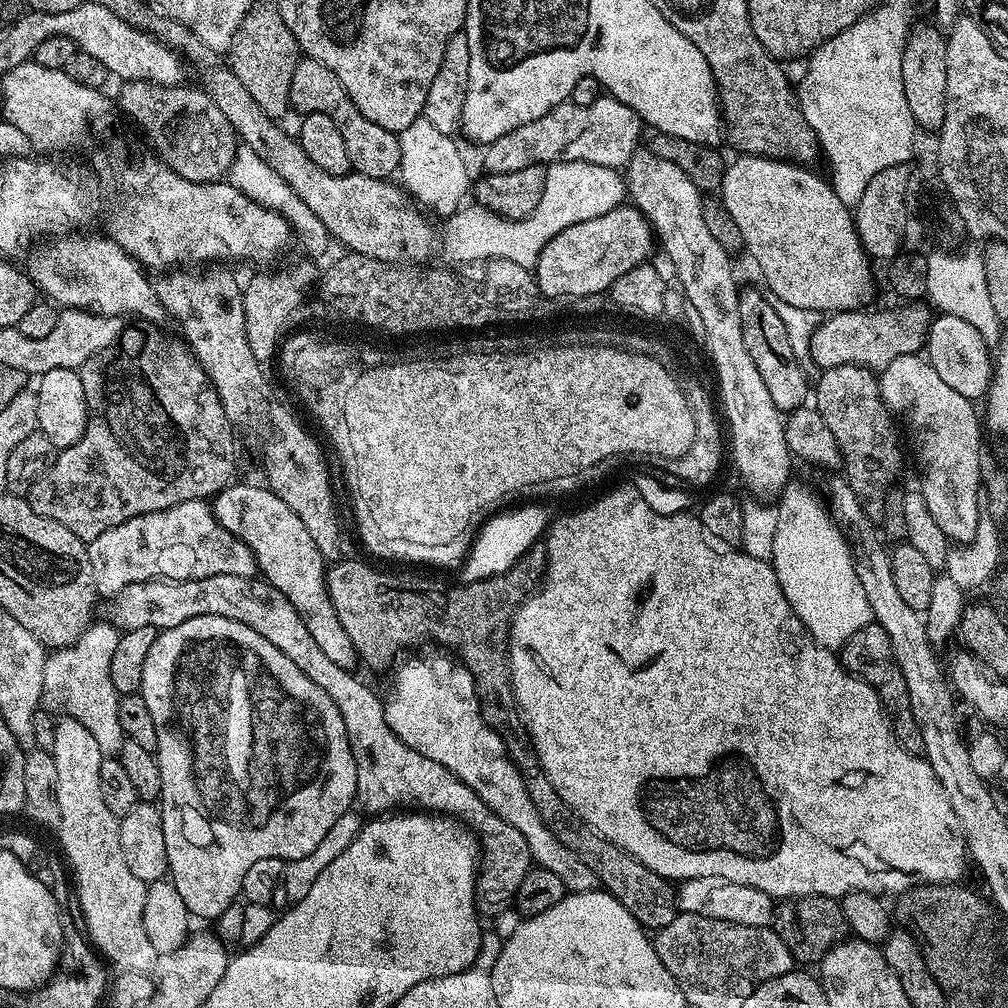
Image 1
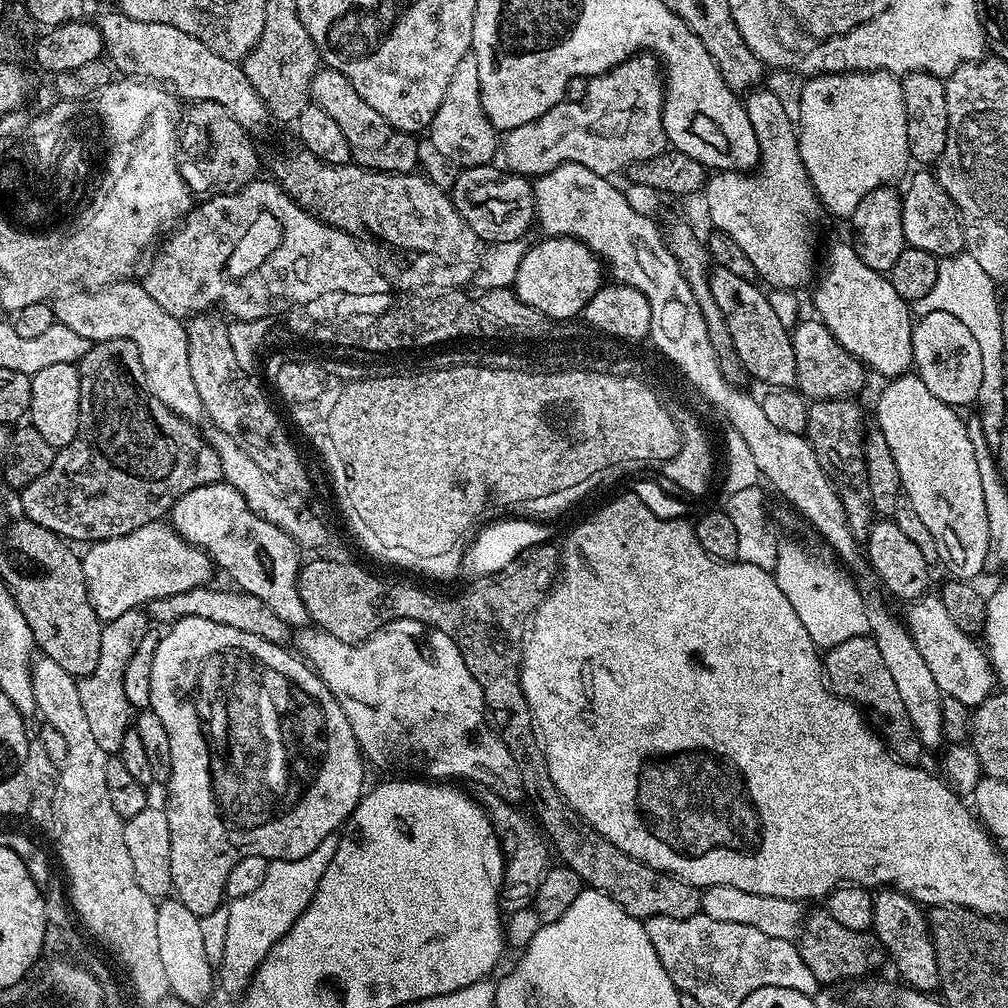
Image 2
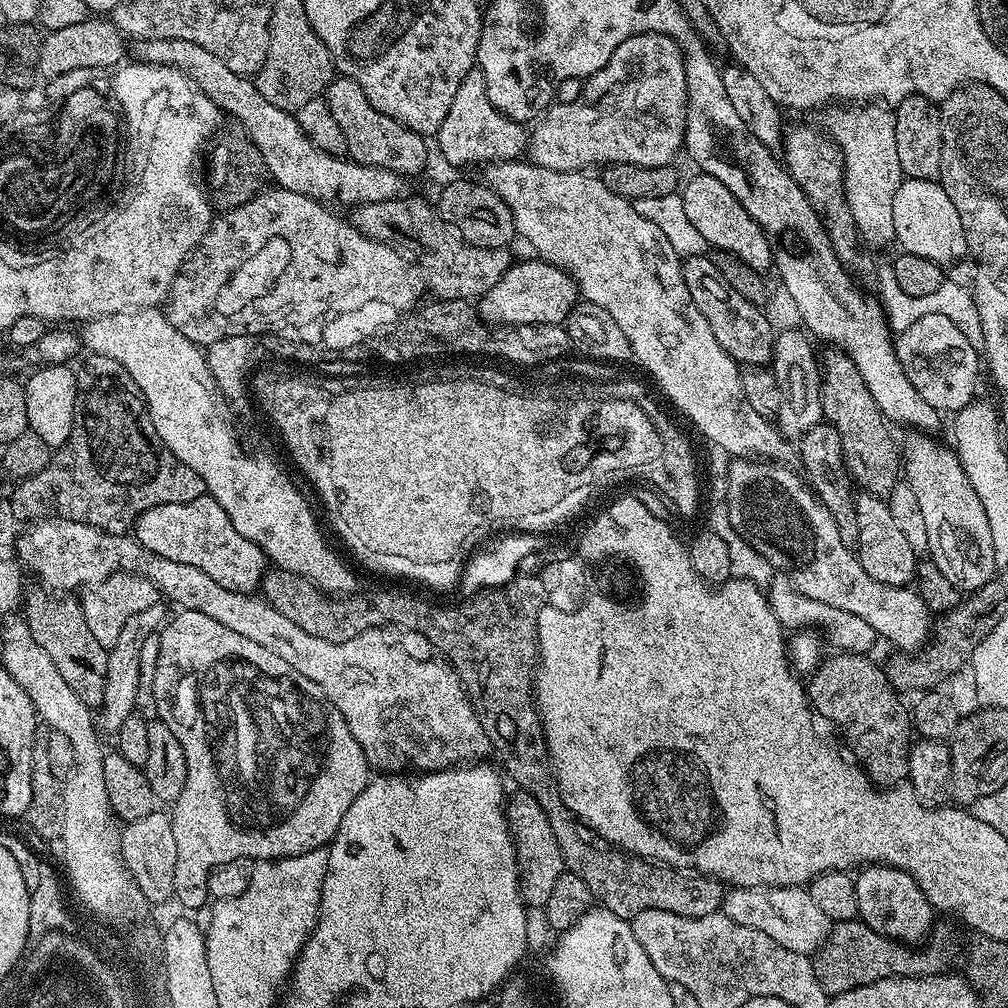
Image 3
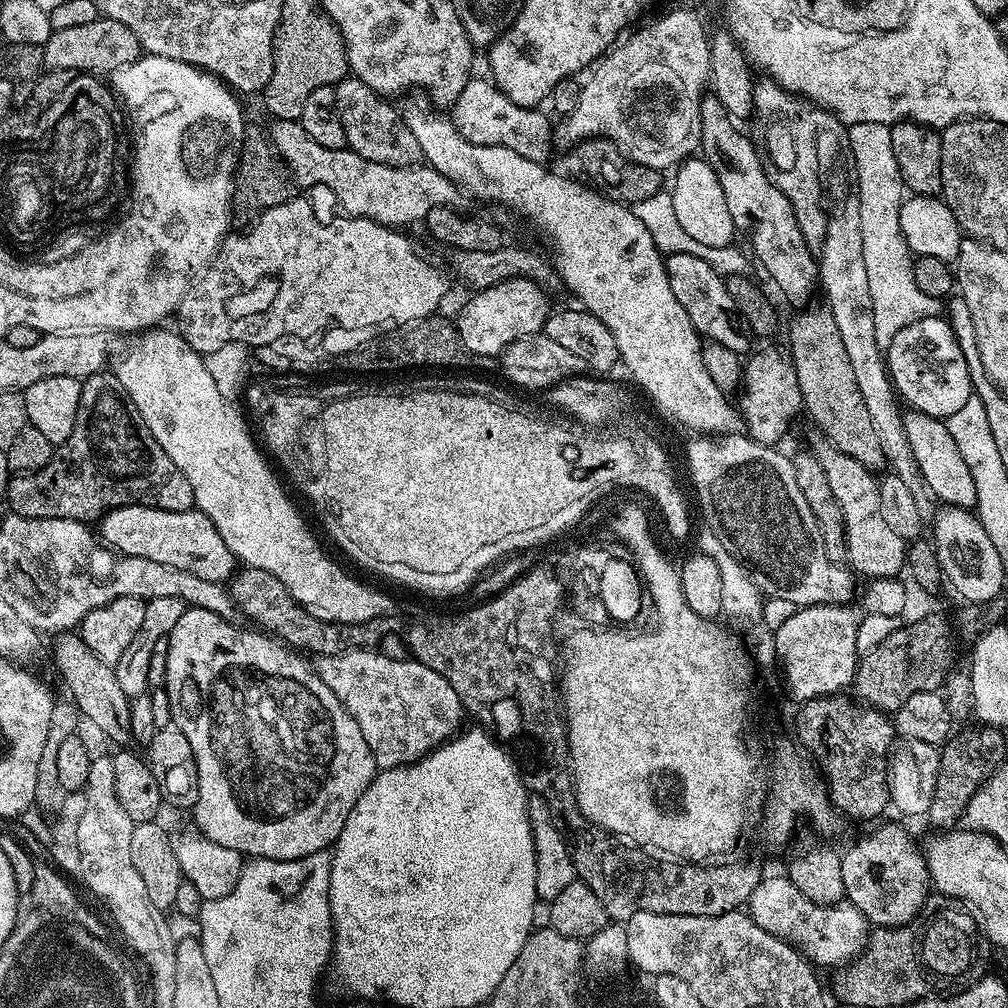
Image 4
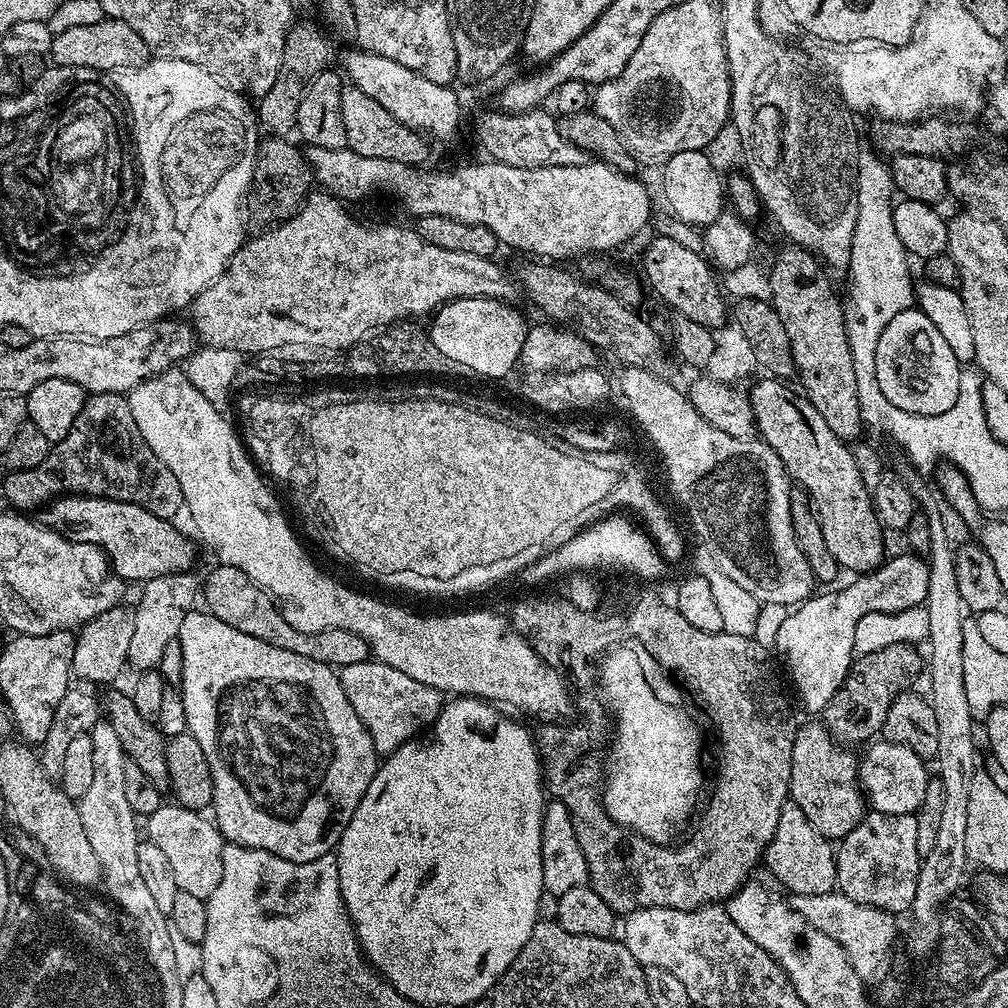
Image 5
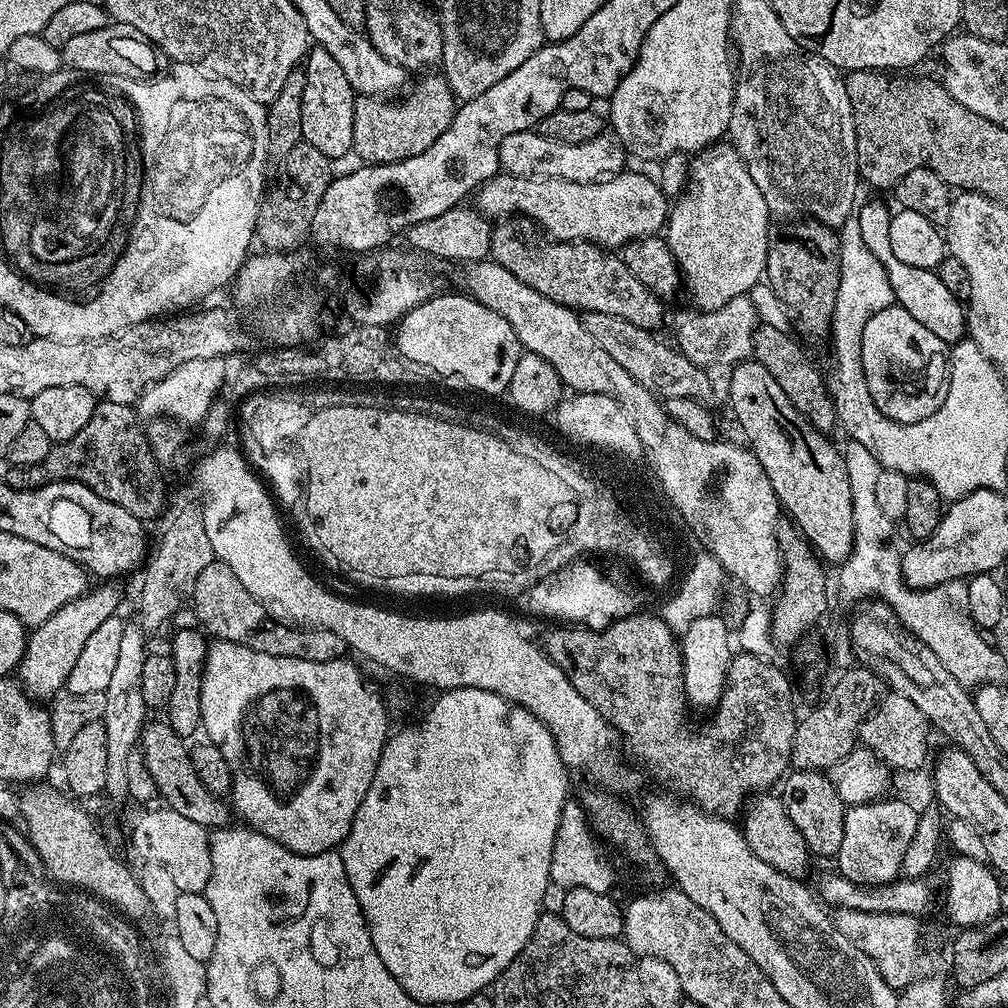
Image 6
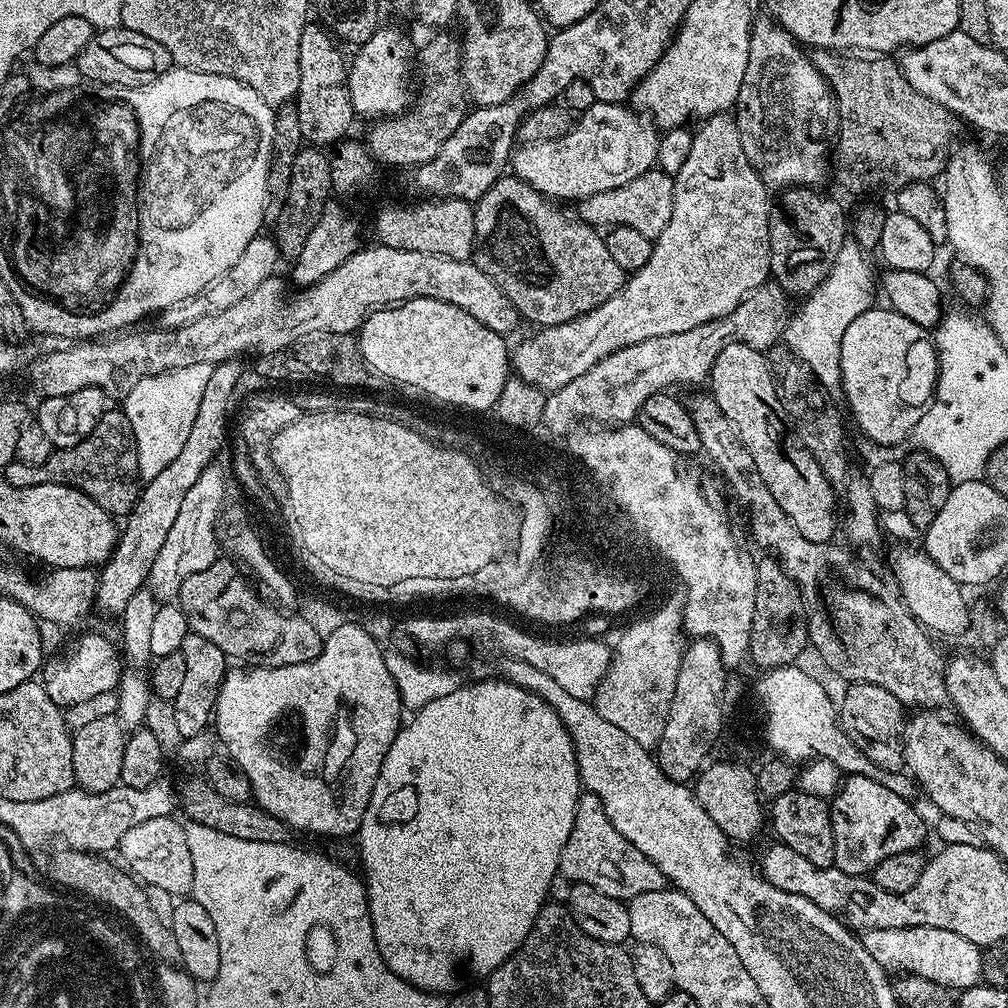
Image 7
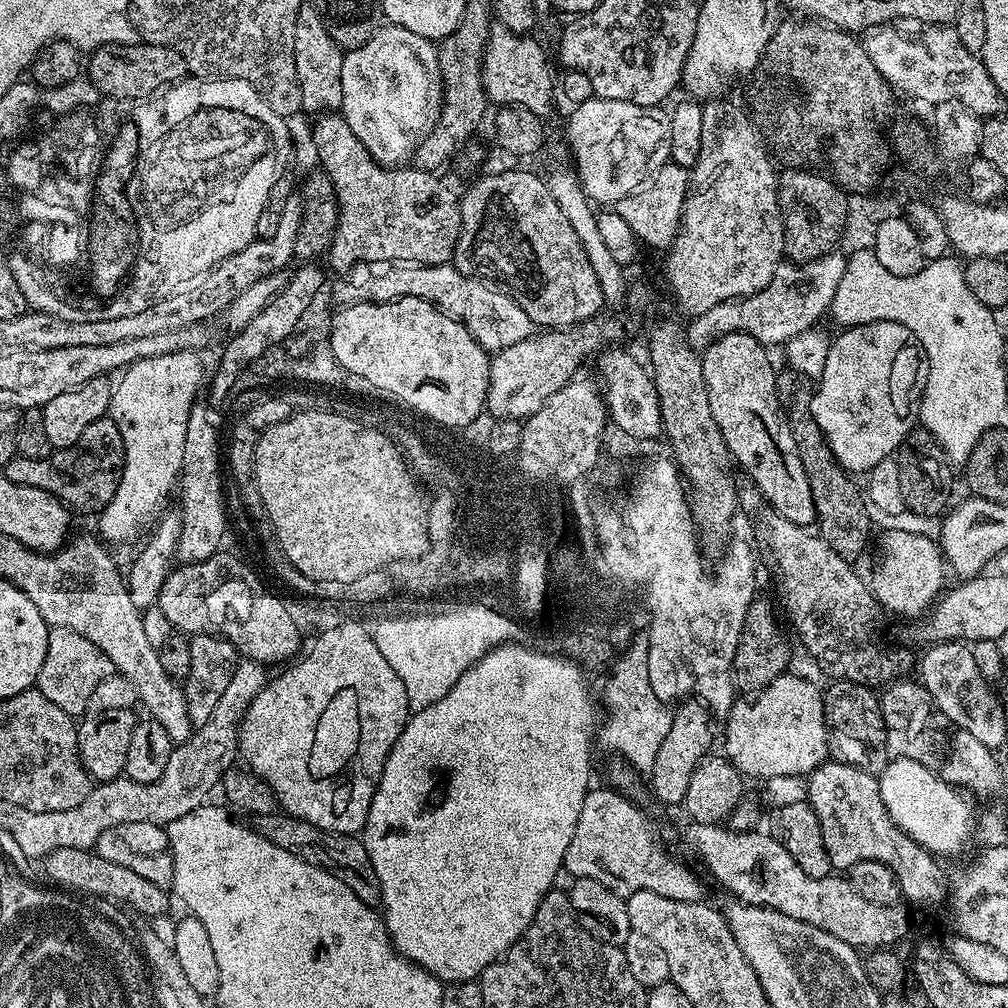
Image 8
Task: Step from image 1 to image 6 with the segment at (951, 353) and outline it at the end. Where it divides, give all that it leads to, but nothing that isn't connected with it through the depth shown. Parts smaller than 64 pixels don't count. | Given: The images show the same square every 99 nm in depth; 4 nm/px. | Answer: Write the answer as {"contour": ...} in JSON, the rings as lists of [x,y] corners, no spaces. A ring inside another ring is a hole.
{"contour":[[[899,306],[874,314],[862,332],[861,364],[874,406],[894,422],[912,424],[934,414],[946,401],[949,345]]]}

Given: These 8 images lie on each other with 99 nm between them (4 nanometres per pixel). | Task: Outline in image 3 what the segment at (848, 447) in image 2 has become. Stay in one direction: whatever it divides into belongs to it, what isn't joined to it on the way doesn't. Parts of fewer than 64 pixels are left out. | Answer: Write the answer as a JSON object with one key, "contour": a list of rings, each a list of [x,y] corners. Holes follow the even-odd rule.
{"contour":[[[821,422],[799,437],[798,444],[800,444],[800,464],[804,467],[803,479],[816,499],[826,506],[826,510],[830,510],[838,526],[838,534],[842,534],[842,542],[846,547],[855,549],[858,542],[858,522],[856,521],[854,481],[848,475],[848,468],[844,464],[844,451],[838,434],[832,429],[831,424]]]}

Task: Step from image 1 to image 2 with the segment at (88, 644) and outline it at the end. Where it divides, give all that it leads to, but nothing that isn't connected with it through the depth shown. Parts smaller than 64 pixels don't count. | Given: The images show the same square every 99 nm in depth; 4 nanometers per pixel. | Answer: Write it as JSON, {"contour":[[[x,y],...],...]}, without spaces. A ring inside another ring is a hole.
{"contour":[[[135,608],[126,610],[126,614],[118,614],[118,618],[107,621],[101,627],[102,648],[98,650],[98,664],[90,675],[79,681],[82,710],[90,722],[90,730],[102,750],[109,754],[119,753],[122,738],[130,730],[130,716],[128,720],[128,688],[124,685],[124,675],[148,632],[150,617],[147,611]]]}

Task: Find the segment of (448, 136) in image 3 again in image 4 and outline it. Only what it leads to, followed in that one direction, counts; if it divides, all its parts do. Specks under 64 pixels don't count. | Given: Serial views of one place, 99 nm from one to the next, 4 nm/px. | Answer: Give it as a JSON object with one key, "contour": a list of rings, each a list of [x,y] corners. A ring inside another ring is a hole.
{"contour":[[[468,79],[466,86],[462,86],[462,94],[458,94],[450,109],[450,119],[458,134],[482,146],[506,146],[514,150],[514,154],[522,154],[522,158],[544,164],[554,145],[554,128],[551,123],[548,125],[547,118],[540,113],[541,109],[518,106],[510,102],[510,98],[506,98],[503,90],[496,87],[491,79],[476,79]]]}

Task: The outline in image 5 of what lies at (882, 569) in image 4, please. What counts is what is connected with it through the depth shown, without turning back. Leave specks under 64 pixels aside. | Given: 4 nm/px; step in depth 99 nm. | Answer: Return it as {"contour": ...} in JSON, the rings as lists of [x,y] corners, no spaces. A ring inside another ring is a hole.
{"contour":[[[764,379],[768,380],[760,380],[750,388],[759,439],[778,454],[789,477],[806,493],[822,526],[826,546],[841,569],[848,571],[849,568],[852,574],[867,574],[879,568],[886,559],[886,532],[876,517],[872,493],[866,482],[862,482],[852,448],[830,430],[826,418],[814,410],[807,396],[795,387],[787,388],[783,379]]]}

